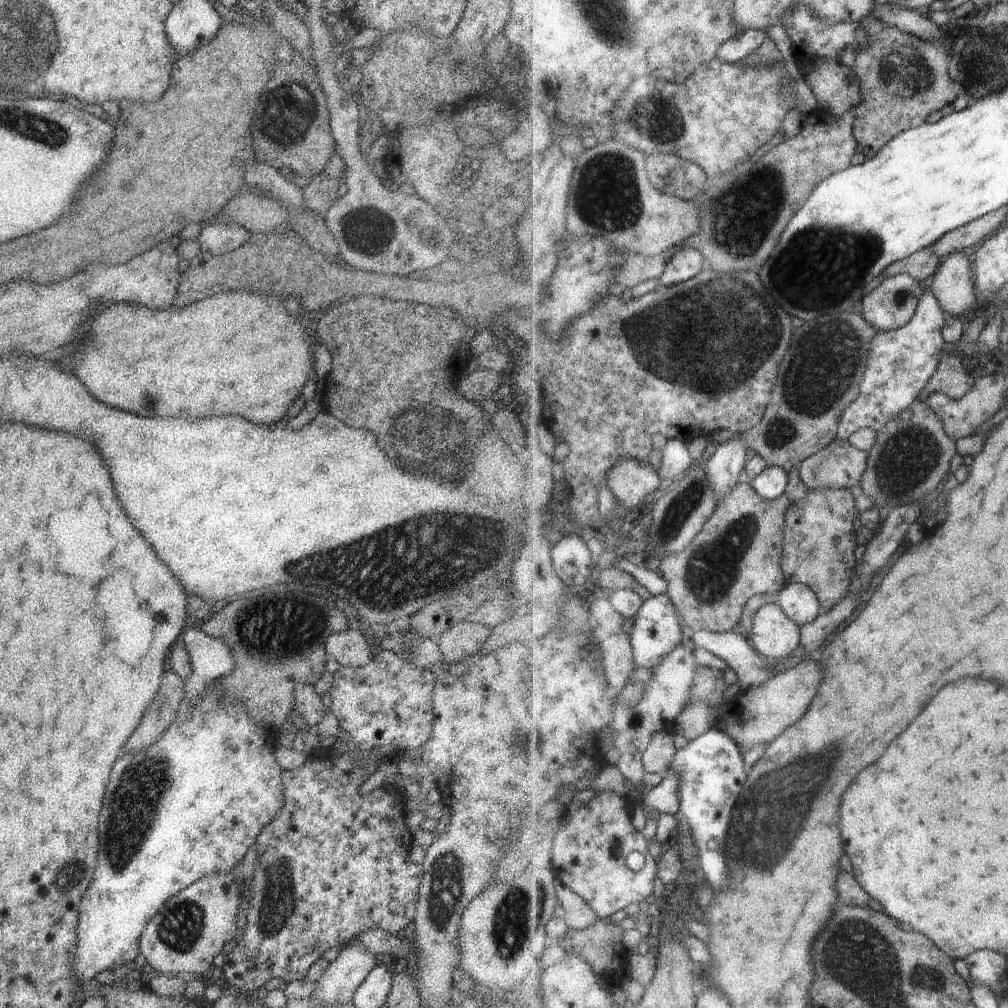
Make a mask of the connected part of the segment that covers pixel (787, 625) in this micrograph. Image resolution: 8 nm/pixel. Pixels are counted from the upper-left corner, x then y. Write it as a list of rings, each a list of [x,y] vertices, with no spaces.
[[[763,606],[755,616],[755,627],[749,632],[755,648],[767,658],[779,661],[792,657],[803,644],[802,627],[780,606]]]

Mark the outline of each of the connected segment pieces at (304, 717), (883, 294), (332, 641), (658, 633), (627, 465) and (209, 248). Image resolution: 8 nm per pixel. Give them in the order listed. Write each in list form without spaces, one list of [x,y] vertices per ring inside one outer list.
[[[300,683],[294,689],[293,708],[300,714],[300,722],[306,722],[310,727],[318,724],[328,711],[322,703],[322,696],[308,683]]]
[[[908,273],[884,279],[882,284],[866,295],[862,301],[860,312],[879,331],[893,331],[906,326],[917,313],[921,296],[925,291],[923,284]]]
[[[352,628],[331,634],[325,642],[328,660],[336,660],[342,667],[363,667],[372,662],[366,638]]]
[[[669,594],[652,596],[646,600],[639,616],[634,619],[635,626],[632,630],[632,642],[638,667],[657,671],[659,664],[684,640],[684,630],[678,620],[678,613],[679,610]]]
[[[621,459],[618,466],[611,472],[609,488],[614,492],[618,506],[627,510],[647,508],[644,500],[648,494],[654,494],[665,485],[659,472],[654,470],[652,462],[636,462],[637,459]]]
[[[215,218],[204,223],[197,239],[200,242],[201,252],[221,255],[239,249],[249,238],[250,234],[243,226]]]

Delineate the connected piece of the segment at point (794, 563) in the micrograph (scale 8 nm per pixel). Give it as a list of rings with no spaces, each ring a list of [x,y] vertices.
[[[815,489],[808,492],[807,497],[798,502],[790,513],[784,538],[784,575],[786,584],[806,582],[818,595],[824,611],[832,610],[836,605],[845,602],[852,590],[852,578],[857,573],[858,534],[856,520],[860,516],[856,498],[851,489]]]

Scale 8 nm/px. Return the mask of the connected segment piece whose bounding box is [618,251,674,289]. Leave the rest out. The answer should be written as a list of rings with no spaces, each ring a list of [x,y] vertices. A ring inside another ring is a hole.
[[[674,251],[656,258],[636,258],[624,262],[618,280],[619,288],[636,288],[636,286],[640,286],[640,282],[648,279],[660,281],[673,255]]]

